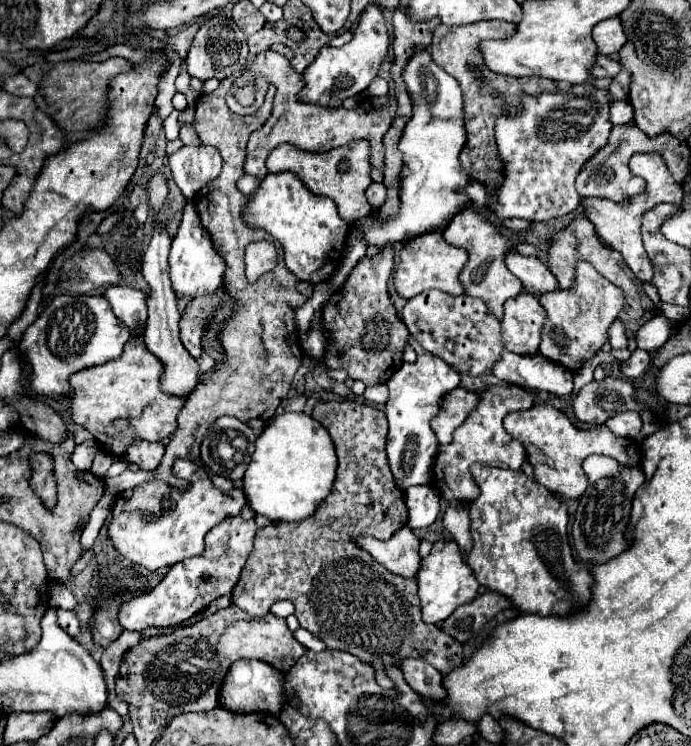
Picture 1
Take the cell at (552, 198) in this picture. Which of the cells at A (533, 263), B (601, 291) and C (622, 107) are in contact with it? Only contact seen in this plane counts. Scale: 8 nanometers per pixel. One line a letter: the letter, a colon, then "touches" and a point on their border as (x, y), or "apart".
A: apart
B: apart
C: touches (608, 113)

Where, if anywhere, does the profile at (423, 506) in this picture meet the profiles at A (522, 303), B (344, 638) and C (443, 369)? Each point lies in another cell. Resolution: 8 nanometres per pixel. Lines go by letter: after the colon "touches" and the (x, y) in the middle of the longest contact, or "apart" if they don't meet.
A: apart
B: touches (406, 506)
C: touches (418, 484)

